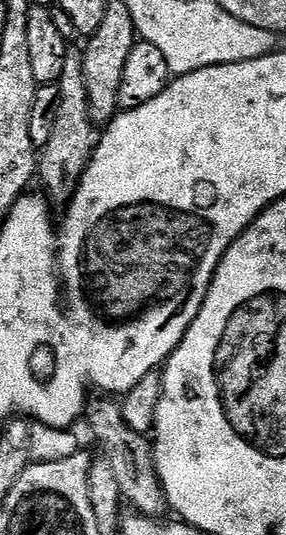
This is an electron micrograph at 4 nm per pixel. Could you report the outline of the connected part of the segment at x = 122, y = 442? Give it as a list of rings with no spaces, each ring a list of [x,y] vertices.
[[[114,398],[91,399],[84,413],[90,419],[94,432],[106,443],[105,451],[116,470],[116,482],[120,482],[123,497],[130,502],[133,509],[150,517],[161,517],[168,508],[167,492],[162,488],[158,477],[158,464],[154,460],[154,445],[143,433],[132,430],[122,417],[122,405]]]

